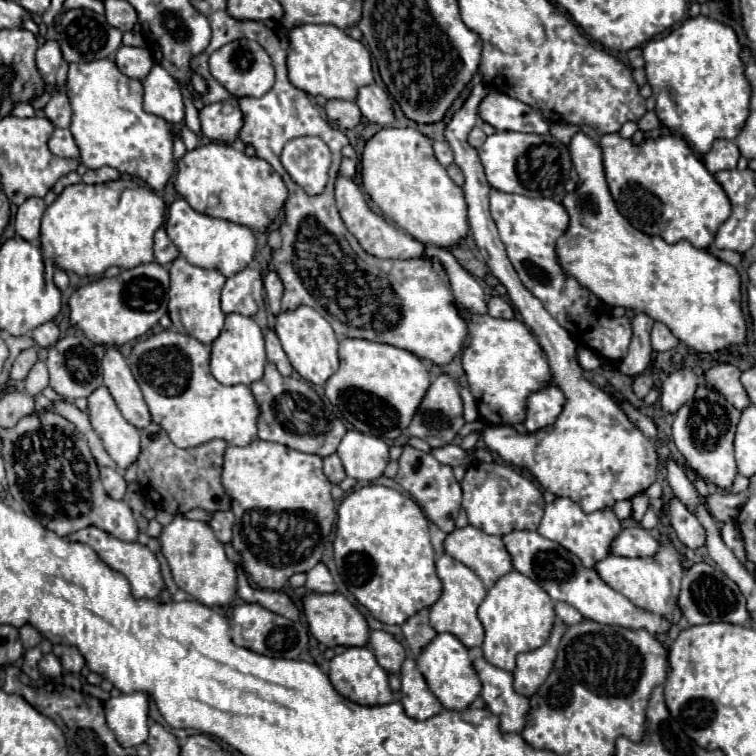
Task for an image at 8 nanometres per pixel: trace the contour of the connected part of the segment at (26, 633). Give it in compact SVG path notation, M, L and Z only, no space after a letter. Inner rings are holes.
M24 625L24 627L20 627L20 641L22 641L24 649L32 649L34 645L38 645L42 641L42 635L32 625Z

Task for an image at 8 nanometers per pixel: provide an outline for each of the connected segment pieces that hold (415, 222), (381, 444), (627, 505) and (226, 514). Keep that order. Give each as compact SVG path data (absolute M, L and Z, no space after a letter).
M386 127L378 131L362 153L362 183L382 213L426 247L458 247L470 231L462 187L436 161L432 141L416 129Z
M352 429L344 435L336 453L342 459L348 477L358 481L374 481L384 473L390 461L388 449L390 447L384 439Z
M624 499L624 501L616 501L614 507L612 507L612 511L616 513L616 517L618 517L620 521L624 521L624 519L630 517L630 509L632 509L632 503L630 503L628 499Z
M218 511L212 515L210 527L214 529L220 543L232 543L232 527L234 527L234 513L232 511Z

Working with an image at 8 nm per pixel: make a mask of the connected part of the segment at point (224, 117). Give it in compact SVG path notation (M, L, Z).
M230 97L226 101L206 105L200 111L200 123L202 123L202 135L206 139L226 145L232 145L238 139L238 133L244 125L238 101L232 103Z

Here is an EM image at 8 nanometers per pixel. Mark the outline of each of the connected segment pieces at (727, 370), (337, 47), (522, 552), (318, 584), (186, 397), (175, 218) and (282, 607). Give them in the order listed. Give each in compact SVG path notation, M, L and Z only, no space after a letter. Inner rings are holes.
M718 363L714 365L706 375L706 383L710 383L716 391L720 391L734 407L746 409L752 405L750 395L746 393L742 381L740 381L742 369L734 363Z
M298 25L290 31L290 49L286 49L288 53L288 77L290 83L298 89L302 89L304 93L316 97L322 95L326 99L348 99L354 101L356 99L356 91L362 85L370 85L374 83L372 77L372 61L370 61L370 53L368 49L352 39L346 31L334 27L334 25Z
M512 531L502 539L508 553L512 555L512 563L516 571L536 581L554 601L564 601L576 607L584 615L584 619L604 623L604 625L618 625L626 629L646 629L652 635L668 635L672 627L670 619L636 607L622 593L608 587L594 569L586 569L576 555L566 551L556 541L550 541L536 531Z
M318 563L314 569L310 569L306 573L308 581L306 581L306 589L312 593L334 593L336 591L336 583L328 571L326 565Z
M178 331L154 333L138 341L128 365L144 393L152 421L156 421L180 449L198 447L214 439L246 447L258 433L258 403L246 385L226 387L210 373L210 347Z
M176 199L170 205L166 233L188 263L198 267L214 267L226 277L234 277L238 271L248 267L256 251L256 237L252 229L226 219L214 219L204 213L198 213L184 199Z
M241 566L236 568L238 577L238 595L248 601L248 603L258 603L264 609L270 609L272 613L278 613L286 619L298 621L300 619L300 609L294 603L294 599L290 595L286 595L284 591L266 591L266 589L252 589L243 572Z

